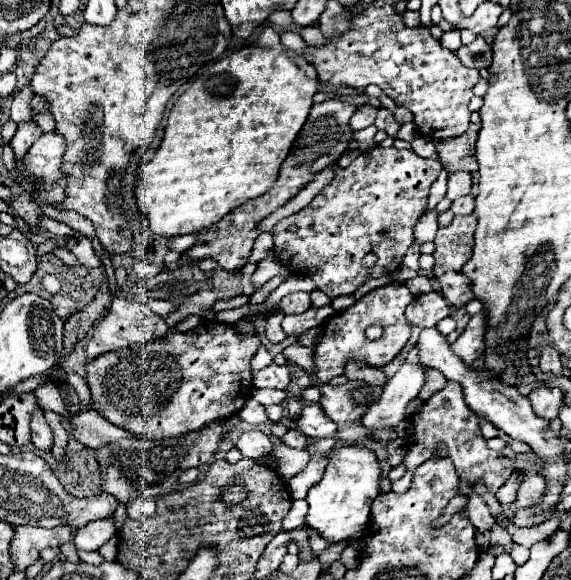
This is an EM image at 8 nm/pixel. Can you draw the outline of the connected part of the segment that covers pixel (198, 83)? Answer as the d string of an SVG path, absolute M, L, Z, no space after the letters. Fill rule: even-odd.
M264 26L260 35L253 45L247 45L243 49L239 49L237 53L229 55L229 57L223 57L221 61L215 61L213 65L209 65L201 75L197 75L191 83L191 87L175 101L175 105L171 107L169 111L169 117L167 117L167 127L165 127L165 133L163 133L163 139L161 139L161 145L159 149L155 151L155 155L151 159L147 159L141 167L139 167L139 183L135 185L135 201L141 209L141 213L147 217L149 221L149 227L151 227L151 233L157 233L161 237L175 237L175 235L185 235L185 233L195 233L199 229L205 229L213 223L217 223L223 215L227 215L229 211L233 211L235 207L243 205L245 201L257 197L257 195L263 195L277 179L277 173L279 173L279 167L283 163L283 159L287 157L297 133L301 131L307 115L309 115L309 109L313 105L311 97L313 93L317 91L315 89L317 85L317 71L315 67L311 67L311 63L303 61L301 57L297 57L295 53L289 53L283 49L281 45L281 37L275 33L274 29L270 26Z

